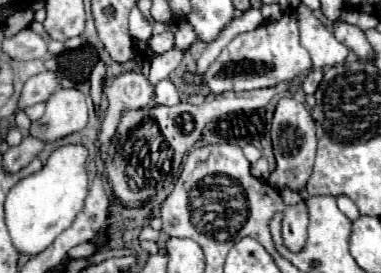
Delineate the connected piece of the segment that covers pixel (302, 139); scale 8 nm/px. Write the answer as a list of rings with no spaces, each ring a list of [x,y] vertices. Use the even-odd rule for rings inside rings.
[[[281,98],[273,116],[273,128],[271,128],[271,140],[273,140],[273,152],[277,166],[269,174],[267,182],[277,188],[289,188],[295,192],[301,192],[311,176],[315,150],[317,150],[317,138],[315,138],[315,122],[311,118],[311,112],[305,104],[297,102],[295,98]]]

